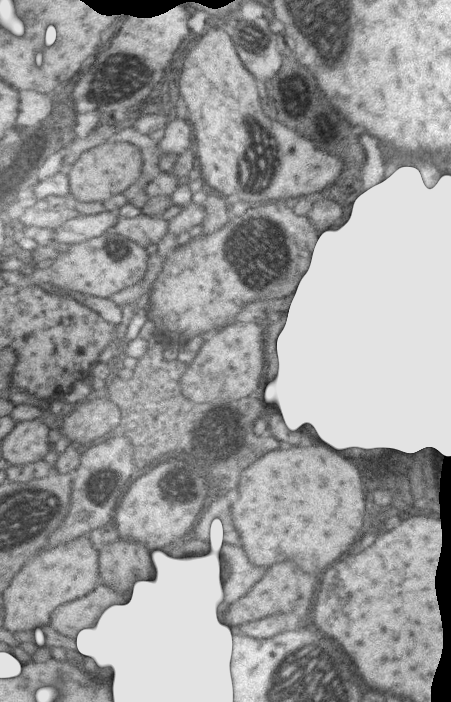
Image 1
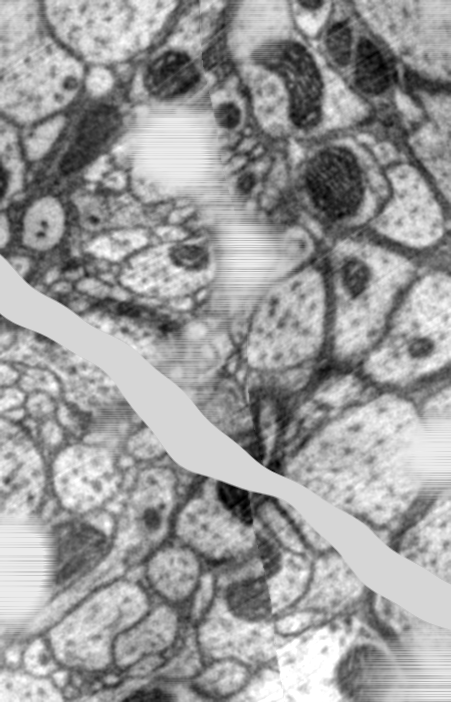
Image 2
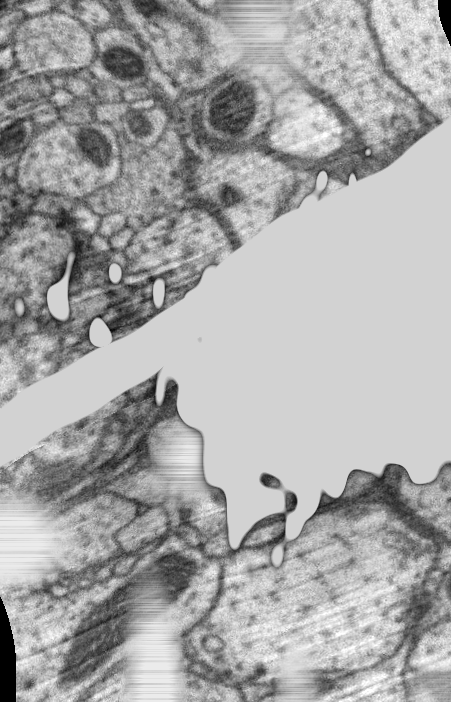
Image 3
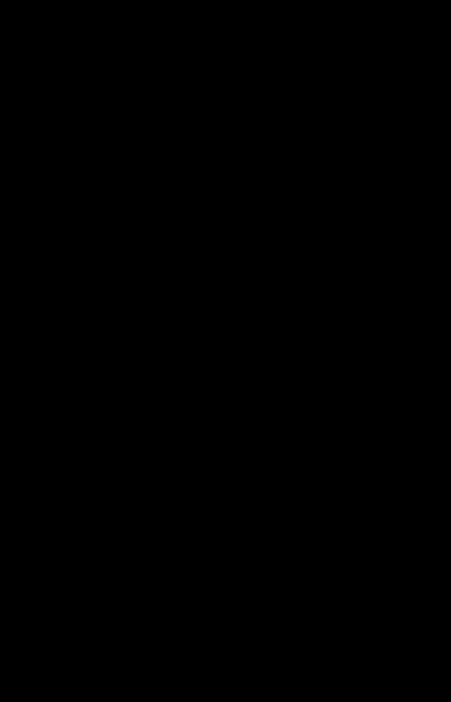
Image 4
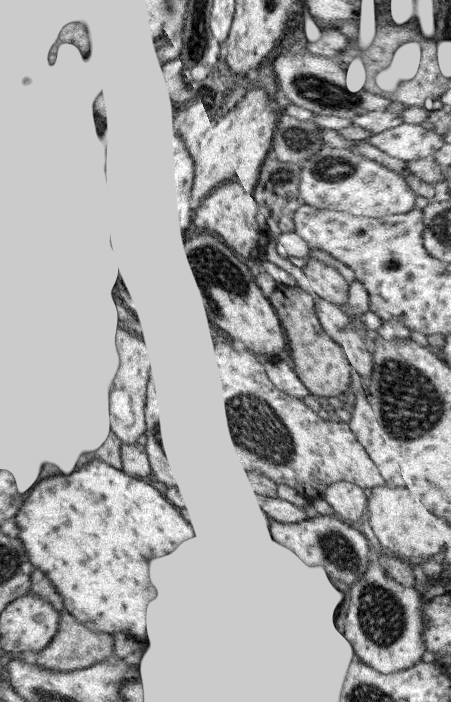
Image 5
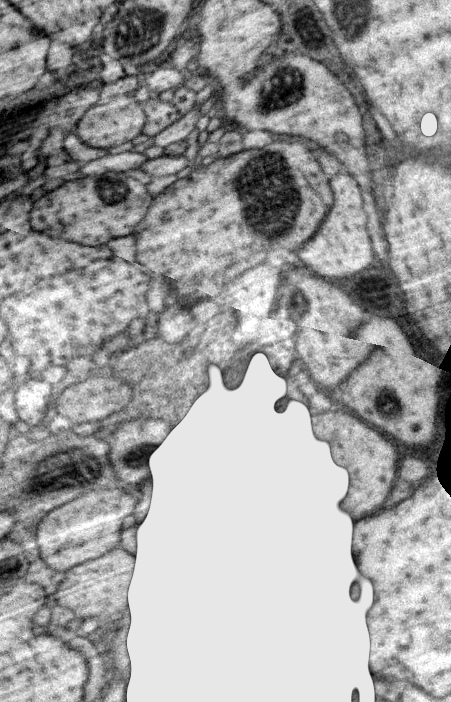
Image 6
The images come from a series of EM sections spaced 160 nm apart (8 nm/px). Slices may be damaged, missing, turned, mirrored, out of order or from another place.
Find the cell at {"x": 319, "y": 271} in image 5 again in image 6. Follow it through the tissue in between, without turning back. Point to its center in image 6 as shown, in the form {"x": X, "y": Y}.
{"x": 89, "y": 403}

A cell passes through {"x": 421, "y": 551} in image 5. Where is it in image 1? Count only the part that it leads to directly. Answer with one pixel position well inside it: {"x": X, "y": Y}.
{"x": 55, "y": 577}

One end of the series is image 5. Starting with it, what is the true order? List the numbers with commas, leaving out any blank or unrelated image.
5, 3, 2, 1, 6

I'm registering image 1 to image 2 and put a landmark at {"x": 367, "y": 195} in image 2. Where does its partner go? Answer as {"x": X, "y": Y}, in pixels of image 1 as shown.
{"x": 296, "y": 252}

